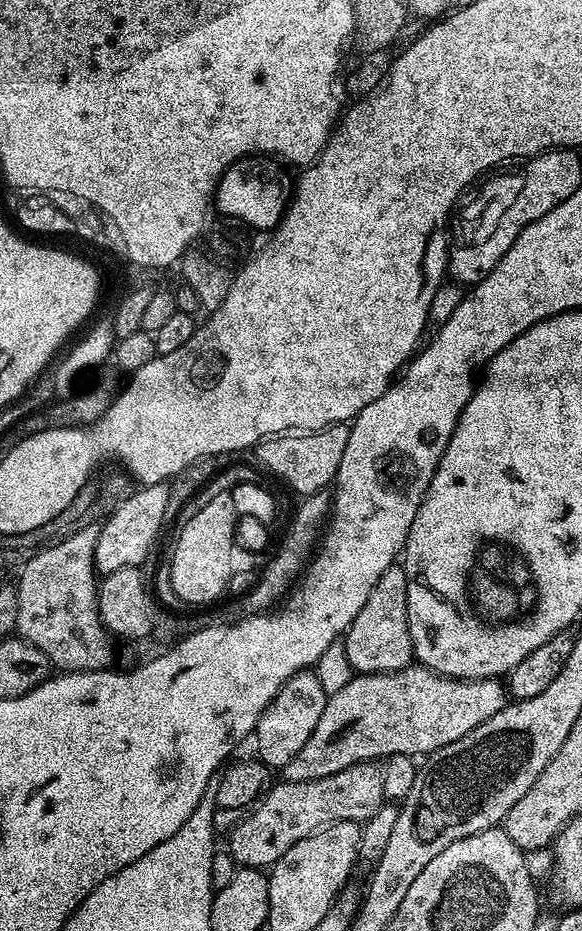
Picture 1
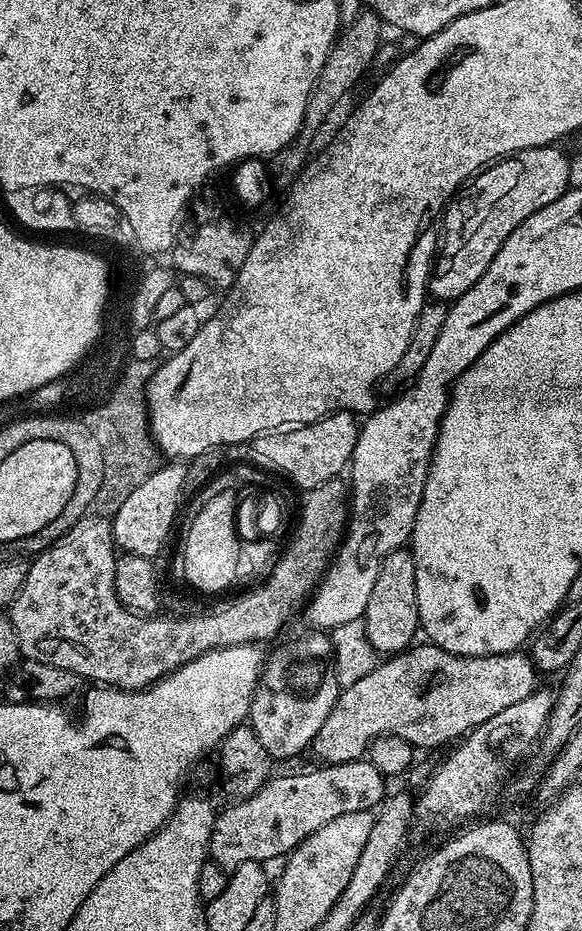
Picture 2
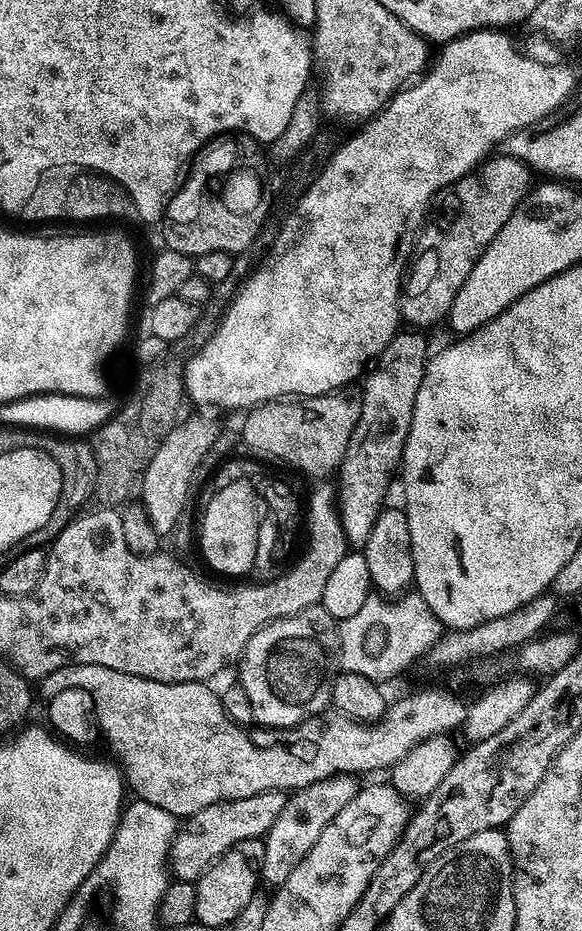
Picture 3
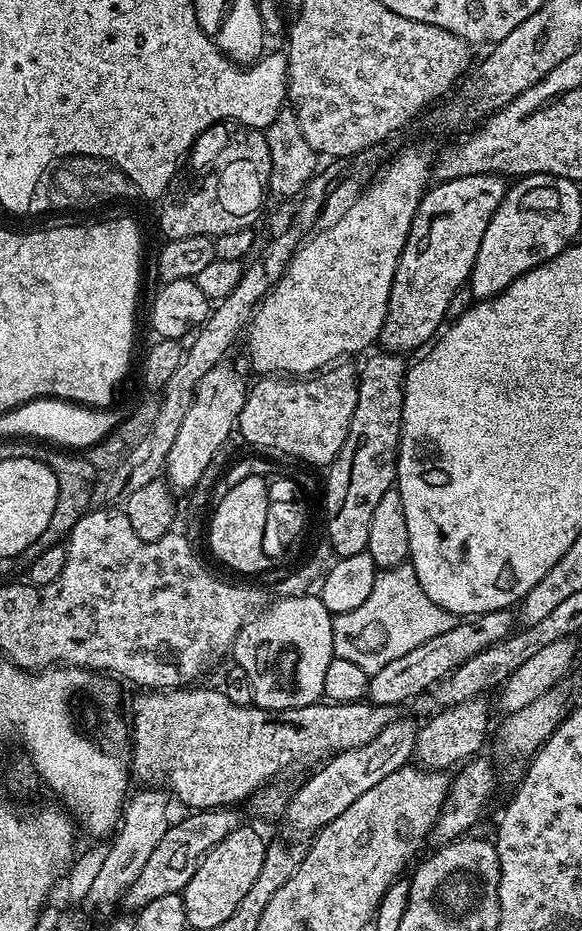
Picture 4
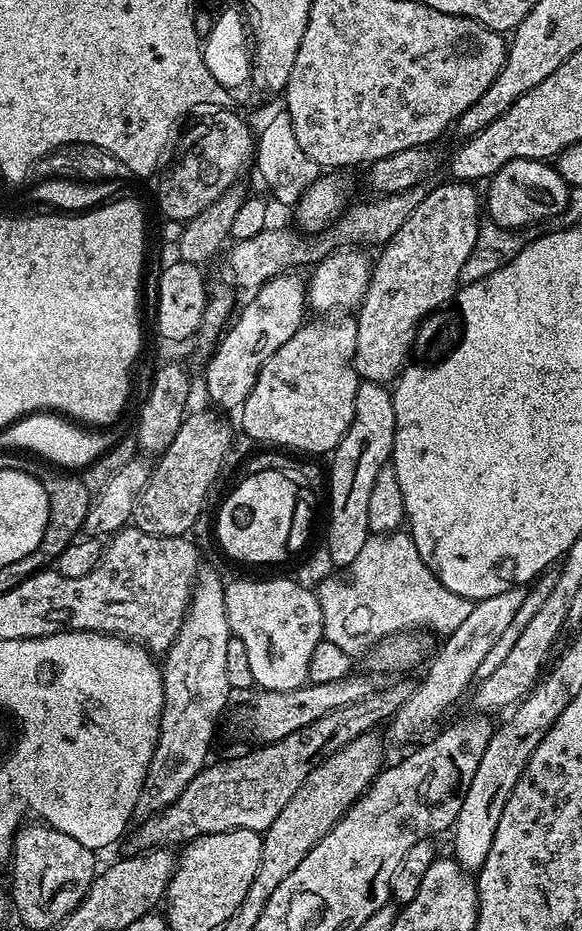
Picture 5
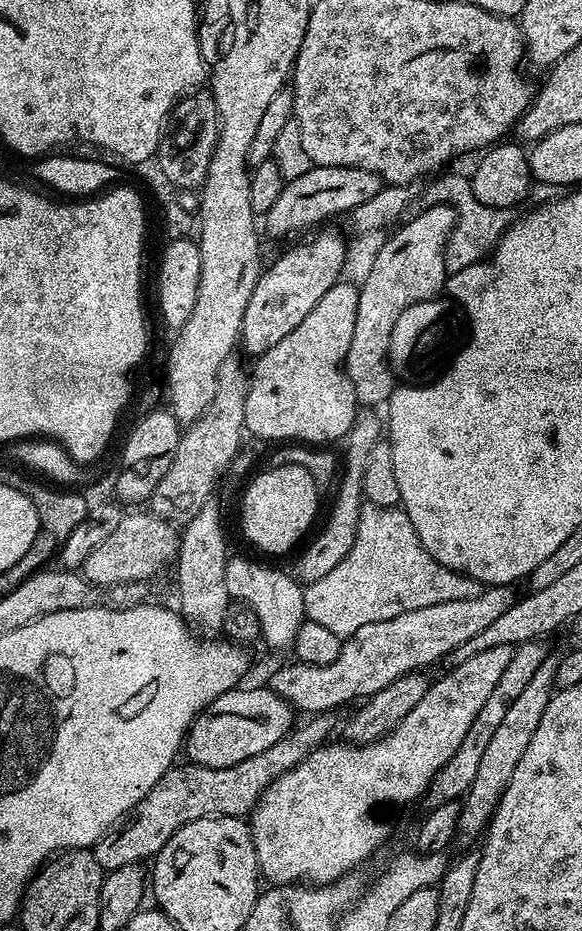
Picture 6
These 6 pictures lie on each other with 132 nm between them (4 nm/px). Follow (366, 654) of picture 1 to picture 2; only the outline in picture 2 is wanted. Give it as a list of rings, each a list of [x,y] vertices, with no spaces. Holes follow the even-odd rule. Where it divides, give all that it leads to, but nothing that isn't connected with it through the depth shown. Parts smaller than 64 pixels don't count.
[[[407,547],[394,550],[382,562],[382,570],[378,570],[378,582],[374,582],[374,591],[370,593],[370,602],[362,619],[366,638],[377,654],[395,654],[412,647],[418,636],[420,615],[414,578],[414,558]]]

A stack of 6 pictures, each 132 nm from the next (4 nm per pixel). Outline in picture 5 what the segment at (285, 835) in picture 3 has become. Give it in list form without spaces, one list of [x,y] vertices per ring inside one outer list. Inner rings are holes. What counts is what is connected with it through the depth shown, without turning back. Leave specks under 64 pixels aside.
[[[517,586],[510,590],[502,590],[502,594],[493,594],[490,598],[482,598],[473,603],[469,616],[458,625],[449,636],[443,637],[440,649],[427,661],[428,673],[419,677],[414,694],[402,702],[402,706],[387,721],[387,739],[396,744],[404,744],[412,740],[427,724],[432,723],[450,704],[454,703],[464,690],[477,677],[486,654],[498,642],[498,637],[510,626],[514,614],[526,600],[528,588]],[[436,656],[436,657],[435,657]],[[472,680],[472,681],[471,681]]]

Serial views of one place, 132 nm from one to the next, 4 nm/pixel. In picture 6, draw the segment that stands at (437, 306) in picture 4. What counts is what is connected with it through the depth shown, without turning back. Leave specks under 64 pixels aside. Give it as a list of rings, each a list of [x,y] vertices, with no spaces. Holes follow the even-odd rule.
[[[447,203],[430,204],[423,210],[425,212],[418,213],[413,220],[405,219],[391,233],[393,236],[377,250],[364,276],[364,284],[359,285],[358,318],[354,318],[354,338],[350,338],[344,370],[354,386],[357,405],[368,410],[379,409],[379,404],[380,407],[387,405],[393,390],[398,387],[397,377],[388,364],[388,347],[390,334],[394,334],[394,322],[415,309],[412,308],[415,304],[434,299],[446,288],[444,243],[456,225],[456,209]]]

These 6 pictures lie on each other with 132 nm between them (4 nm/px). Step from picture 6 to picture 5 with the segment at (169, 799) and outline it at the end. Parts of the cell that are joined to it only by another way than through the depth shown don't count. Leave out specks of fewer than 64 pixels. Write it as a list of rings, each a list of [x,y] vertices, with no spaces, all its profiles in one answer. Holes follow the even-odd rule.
[[[408,678],[397,679],[400,680],[397,684],[387,683],[383,690],[362,698],[362,702],[350,702],[350,706],[330,710],[330,714],[318,718],[318,722],[310,722],[310,726],[302,726],[302,730],[294,730],[294,734],[286,734],[286,738],[273,744],[260,744],[253,747],[256,748],[253,752],[236,756],[225,764],[209,763],[188,783],[186,790],[178,794],[169,808],[163,808],[141,823],[144,825],[132,836],[133,849],[146,852],[149,848],[172,844],[183,846],[199,836],[226,830],[254,830],[262,834],[270,822],[286,810],[286,802],[298,794],[298,786],[306,782],[306,778],[327,756],[391,720],[417,686],[415,679],[404,679]]]

